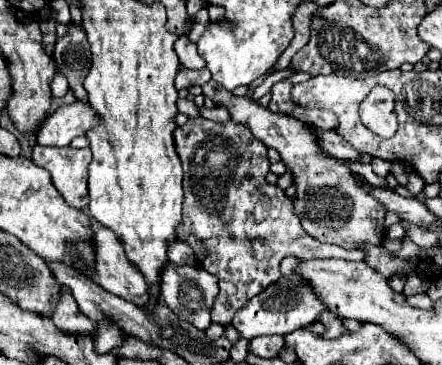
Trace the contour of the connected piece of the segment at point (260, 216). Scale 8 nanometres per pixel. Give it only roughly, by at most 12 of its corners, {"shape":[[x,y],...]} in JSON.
{"shape":[[247,126],[173,132],[185,172],[175,232],[219,278],[212,322],[281,276],[285,256],[365,260],[305,234],[267,184]]}

